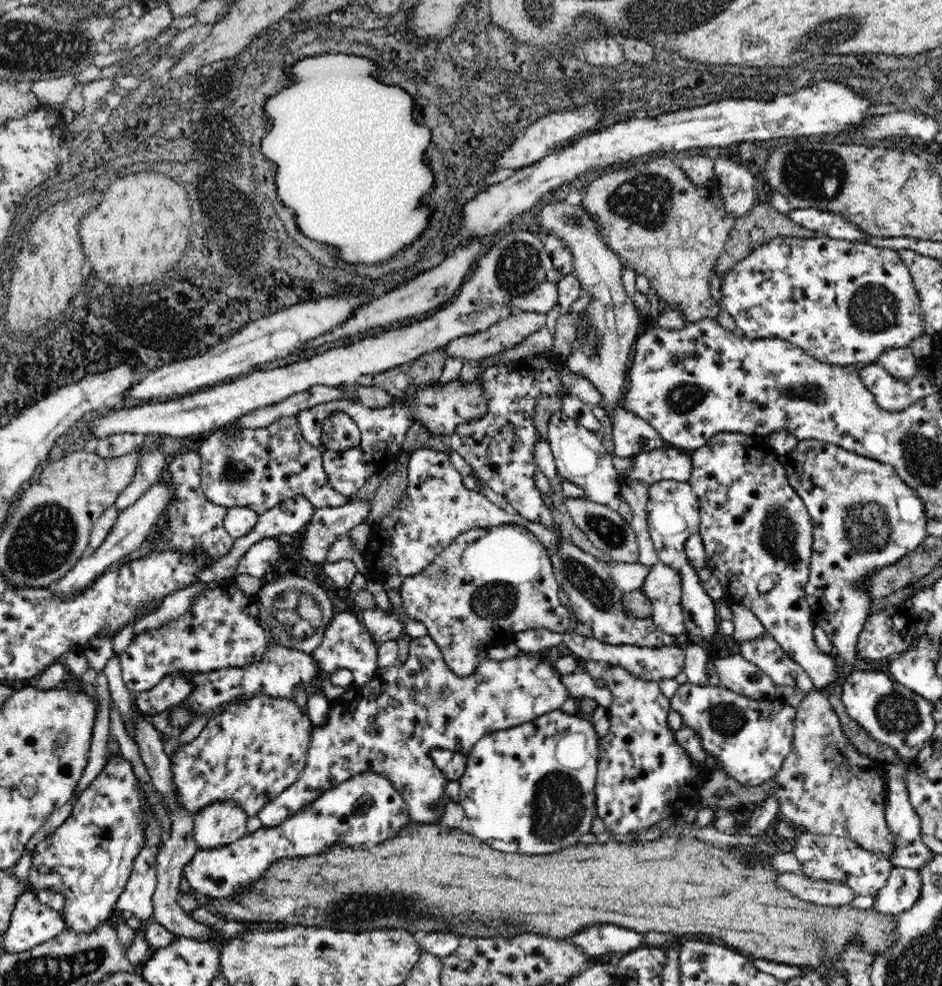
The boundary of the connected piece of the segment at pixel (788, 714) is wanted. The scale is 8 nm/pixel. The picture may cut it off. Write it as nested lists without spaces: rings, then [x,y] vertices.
[[[688,682],[676,690],[676,694],[670,698],[670,706],[670,710],[682,716],[682,726],[700,736],[710,768],[722,770],[740,786],[756,788],[774,778],[794,748],[792,744],[798,710],[786,702],[756,702],[724,686],[696,686]]]

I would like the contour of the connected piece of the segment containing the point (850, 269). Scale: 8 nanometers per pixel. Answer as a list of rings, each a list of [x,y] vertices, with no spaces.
[[[814,236],[814,238],[772,238],[770,242],[758,246],[748,258],[738,262],[732,270],[732,274],[724,280],[722,284],[724,292],[724,310],[732,314],[736,320],[736,326],[744,336],[750,340],[768,340],[768,338],[778,338],[778,340],[788,340],[788,344],[794,344],[798,348],[804,348],[810,356],[814,356],[818,362],[832,364],[832,366],[868,366],[878,362],[878,356],[884,354],[886,350],[892,348],[908,348],[912,340],[918,336],[924,336],[924,316],[920,312],[920,294],[914,286],[914,278],[910,274],[910,266],[900,258],[898,250],[892,248],[876,248],[872,244],[864,242],[852,242],[852,240],[834,240],[834,238],[824,238],[824,236]]]

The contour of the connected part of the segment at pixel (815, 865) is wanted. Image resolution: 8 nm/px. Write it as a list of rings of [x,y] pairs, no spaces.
[[[798,832],[798,836],[794,838],[792,854],[798,858],[800,870],[806,878],[846,884],[848,888],[852,888],[854,898],[860,896],[876,898],[876,894],[882,892],[882,888],[890,880],[890,872],[894,870],[888,858],[876,852],[868,852],[856,840],[844,836],[820,836],[814,832],[804,832],[804,834]]]

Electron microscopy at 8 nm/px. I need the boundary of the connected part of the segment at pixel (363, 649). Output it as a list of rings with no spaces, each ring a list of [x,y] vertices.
[[[342,612],[334,618],[334,622],[326,630],[324,644],[312,654],[314,660],[318,660],[318,666],[322,668],[322,674],[330,674],[334,670],[352,670],[352,676],[356,684],[368,684],[374,672],[378,670],[378,644],[368,634],[368,628],[358,620],[358,616]]]

